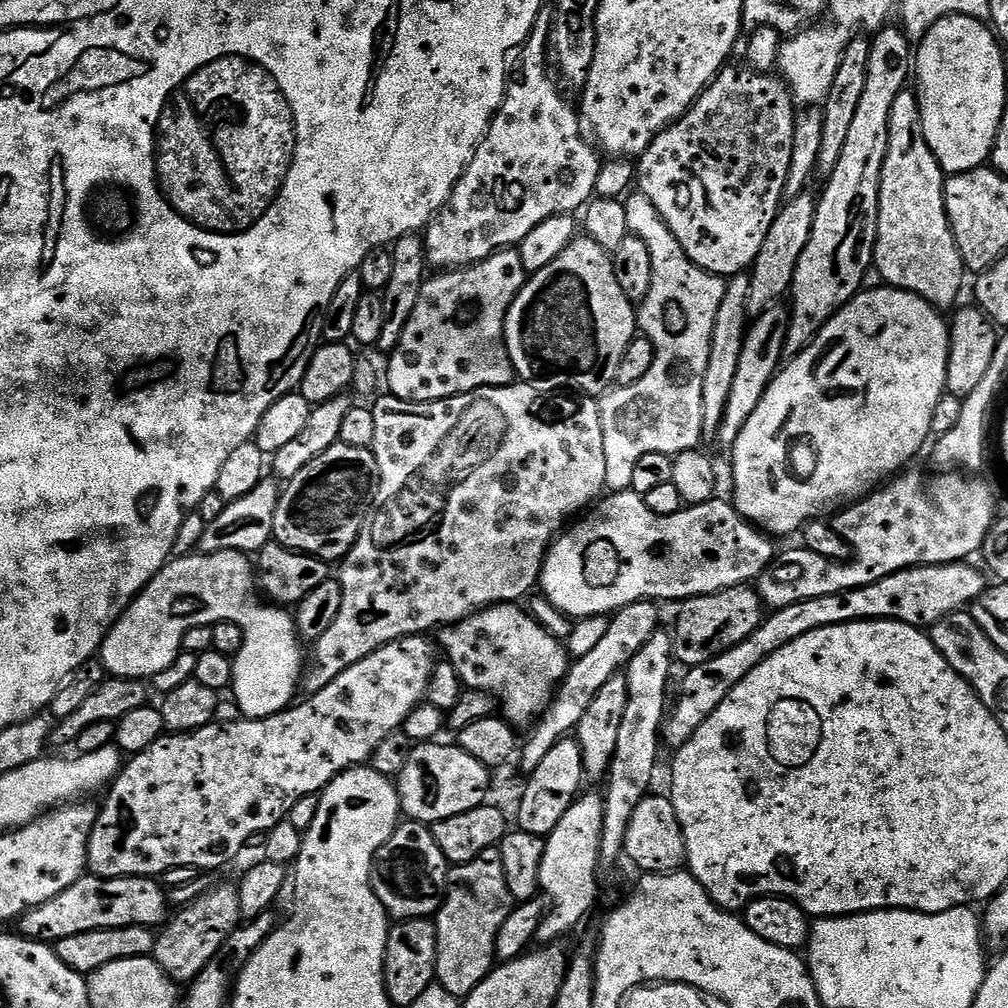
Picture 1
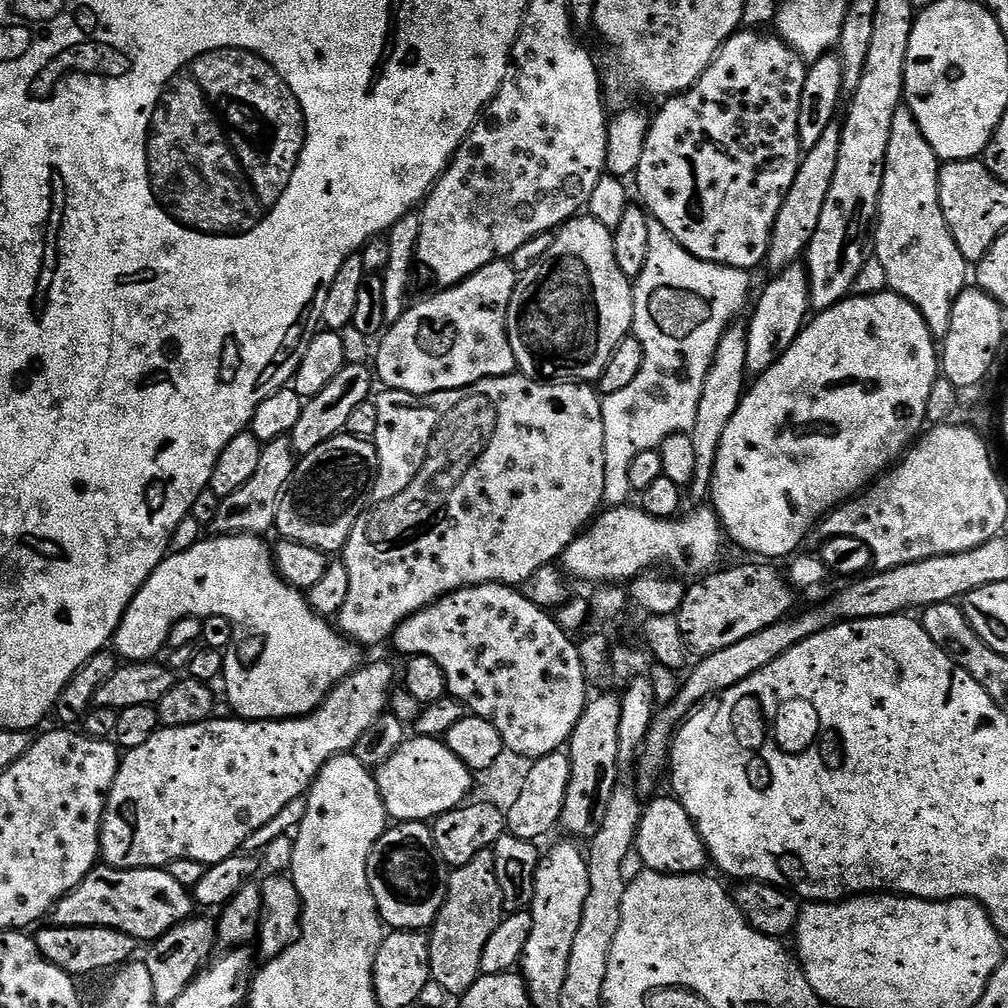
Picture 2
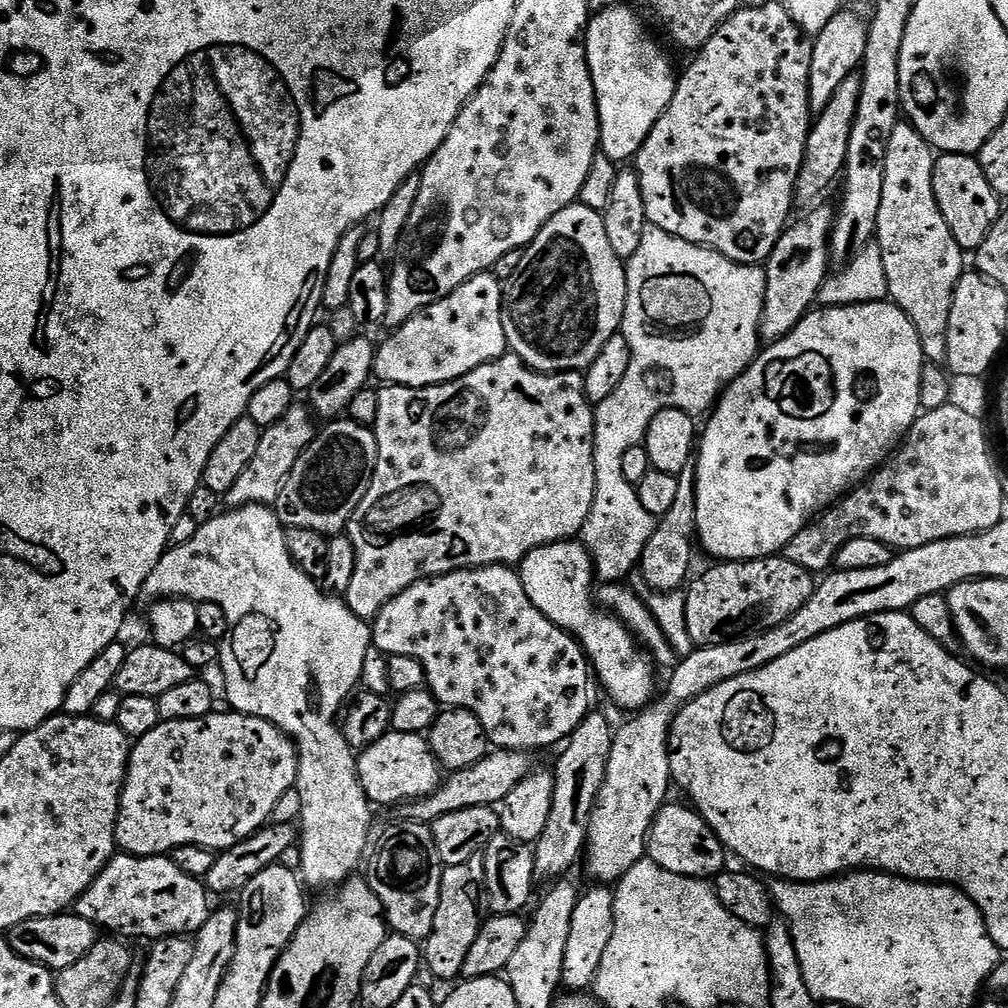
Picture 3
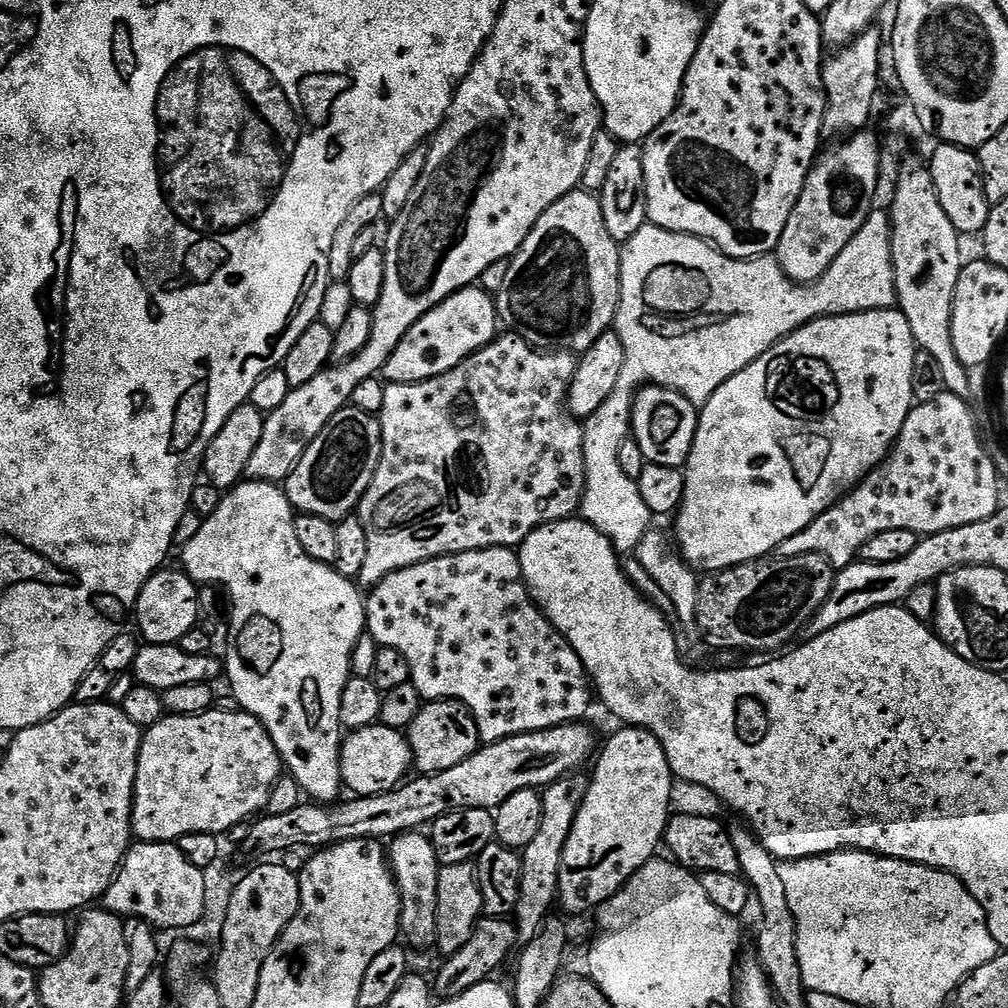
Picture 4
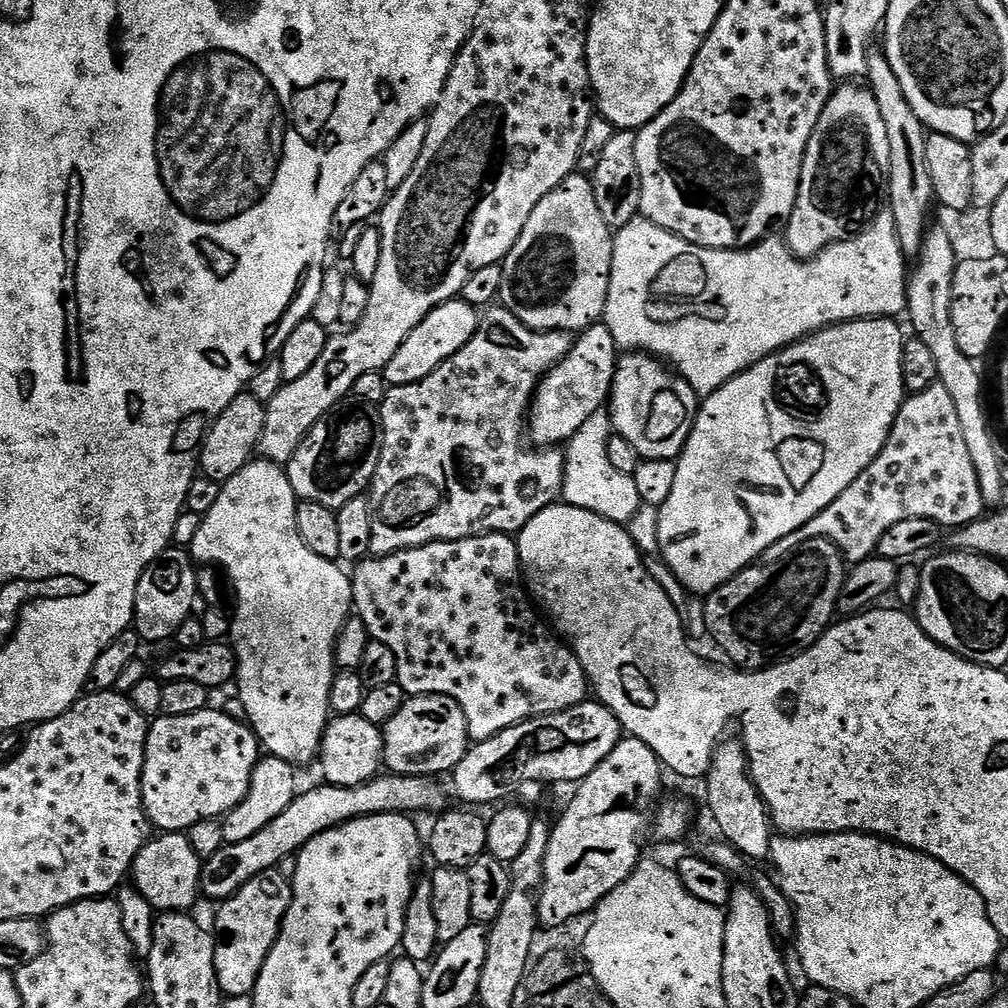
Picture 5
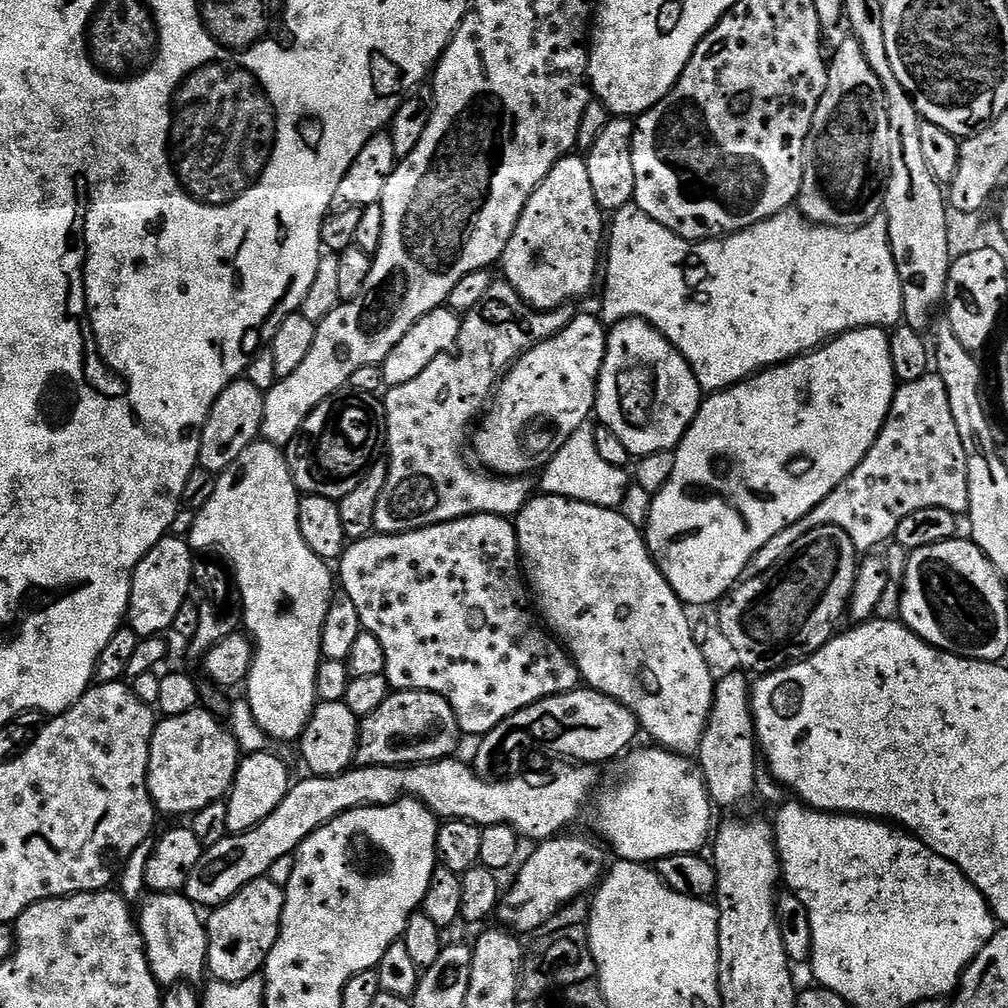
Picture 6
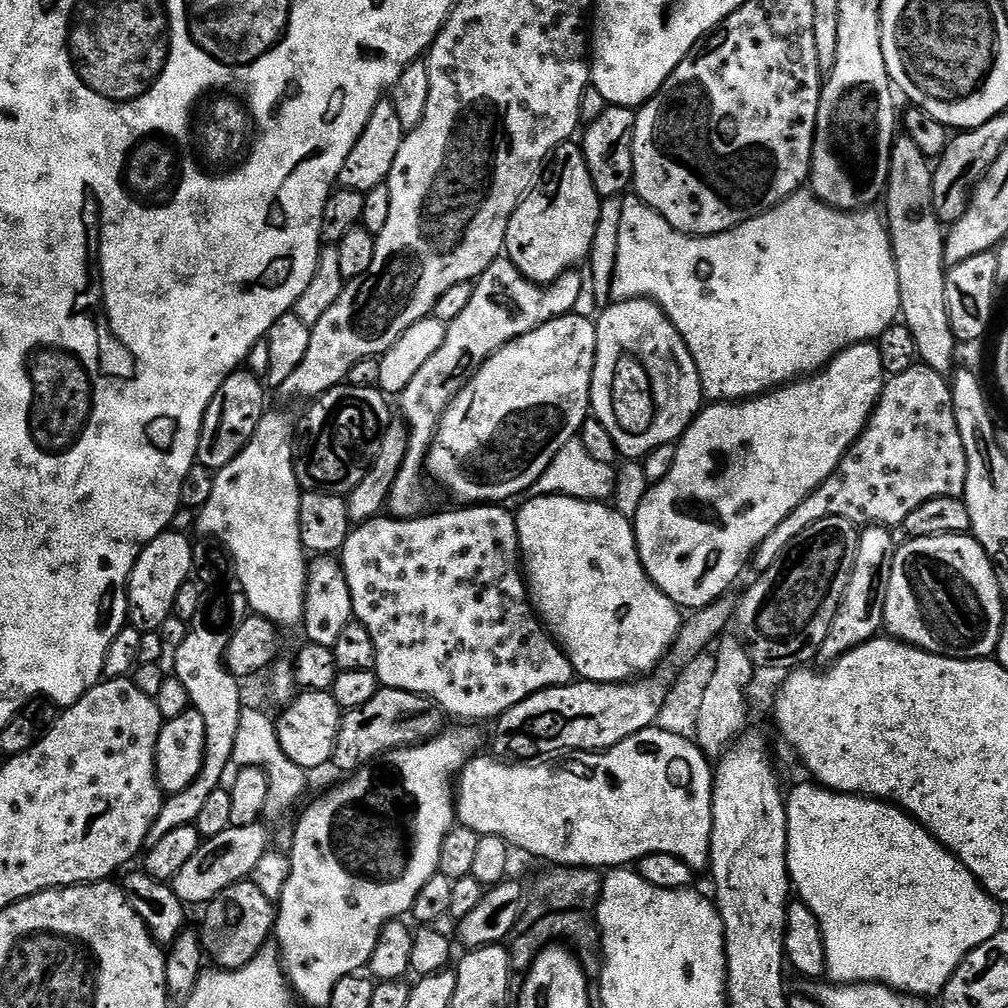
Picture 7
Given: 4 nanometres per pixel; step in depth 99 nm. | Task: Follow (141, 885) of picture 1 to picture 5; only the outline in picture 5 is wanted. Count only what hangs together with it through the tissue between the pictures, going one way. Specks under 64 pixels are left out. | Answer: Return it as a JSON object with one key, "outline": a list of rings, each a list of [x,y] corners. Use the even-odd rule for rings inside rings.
{"outline":[[[166,832],[149,839],[148,843],[140,849],[140,853],[136,855],[136,861],[132,863],[130,873],[131,883],[136,891],[142,894],[142,898],[146,898],[146,902],[150,902],[150,906],[157,913],[165,912],[188,912],[196,904],[196,899],[201,899],[200,891],[200,869],[202,861],[198,854],[194,854],[194,846],[190,846],[187,835],[182,832]]]}

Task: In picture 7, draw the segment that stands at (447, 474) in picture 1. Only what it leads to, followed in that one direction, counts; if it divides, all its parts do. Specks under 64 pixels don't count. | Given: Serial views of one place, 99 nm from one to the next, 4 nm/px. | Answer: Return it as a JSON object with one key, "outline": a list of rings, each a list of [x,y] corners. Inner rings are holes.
{"outline":[[[507,258],[494,261],[481,276],[474,281],[474,294],[470,303],[454,322],[446,325],[446,338],[440,349],[433,354],[414,374],[410,386],[402,390],[398,397],[399,415],[408,427],[408,449],[406,462],[394,478],[394,486],[388,495],[387,511],[398,520],[413,520],[427,516],[433,511],[432,503],[436,500],[437,485],[428,474],[428,451],[436,437],[440,419],[446,414],[450,402],[472,379],[473,374],[484,365],[502,346],[538,330],[554,318],[575,313],[580,295],[585,295],[586,280],[579,276],[579,271],[564,272],[553,284],[535,284],[530,282]]]}

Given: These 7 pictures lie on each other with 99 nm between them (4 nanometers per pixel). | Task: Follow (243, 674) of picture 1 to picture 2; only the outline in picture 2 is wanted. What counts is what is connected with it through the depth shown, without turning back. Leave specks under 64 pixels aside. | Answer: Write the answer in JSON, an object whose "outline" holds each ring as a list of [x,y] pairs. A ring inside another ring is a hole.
{"outline":[[[215,534],[209,535],[207,538],[202,538],[194,546],[190,546],[190,550],[185,552],[172,552],[165,556],[154,570],[154,574],[148,576],[146,583],[140,587],[136,597],[130,602],[130,606],[126,610],[126,614],[122,618],[122,622],[118,626],[114,637],[114,648],[117,653],[125,661],[135,662],[138,660],[154,660],[161,654],[160,651],[165,651],[168,635],[170,630],[180,620],[185,620],[187,616],[203,618],[205,616],[221,616],[222,618],[230,618],[232,623],[232,644],[226,650],[224,658],[224,675],[222,684],[228,687],[226,699],[232,704],[232,711],[237,717],[245,720],[291,720],[293,716],[308,716],[312,711],[324,703],[326,697],[332,692],[332,687],[338,682],[342,682],[351,672],[356,671],[361,667],[362,659],[360,660],[361,649],[357,647],[353,641],[347,636],[341,634],[335,627],[332,628],[325,617],[320,616],[308,604],[308,597],[301,589],[292,588],[284,580],[281,580],[279,572],[276,570],[276,561],[274,552],[271,547],[268,548],[263,544],[263,539],[260,536],[247,536],[246,534],[238,534],[237,536],[218,536]]]}

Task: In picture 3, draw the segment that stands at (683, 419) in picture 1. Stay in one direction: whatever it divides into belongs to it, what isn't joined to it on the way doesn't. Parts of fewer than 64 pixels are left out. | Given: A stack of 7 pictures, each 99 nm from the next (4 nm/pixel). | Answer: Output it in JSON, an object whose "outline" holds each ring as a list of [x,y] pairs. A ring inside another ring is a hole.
{"outline":[[[649,227],[648,231],[644,233],[642,246],[638,246],[635,254],[626,261],[626,271],[628,274],[628,297],[626,298],[622,335],[626,338],[626,342],[630,342],[630,350],[632,351],[630,370],[626,370],[626,378],[622,378],[622,382],[618,382],[618,390],[614,390],[614,394],[610,394],[610,398],[603,400],[595,409],[596,493],[594,494],[594,506],[590,510],[588,520],[584,523],[582,529],[582,543],[588,552],[592,554],[595,575],[604,582],[620,582],[628,578],[626,576],[630,575],[632,571],[637,571],[642,550],[646,546],[646,542],[650,542],[654,527],[654,518],[648,513],[646,506],[642,506],[634,485],[626,482],[626,474],[622,474],[622,462],[626,455],[626,450],[645,443],[645,436],[648,433],[650,422],[662,410],[667,408],[683,408],[685,410],[693,410],[692,408],[711,409],[719,401],[724,389],[733,380],[737,380],[752,365],[752,361],[756,359],[762,348],[760,322],[764,318],[764,295],[766,294],[766,278],[768,277],[767,271],[763,267],[754,264],[736,264],[730,258],[726,258],[722,253],[716,251],[715,248],[704,248],[701,244],[691,244],[682,238],[666,234],[661,228],[654,227]]]}

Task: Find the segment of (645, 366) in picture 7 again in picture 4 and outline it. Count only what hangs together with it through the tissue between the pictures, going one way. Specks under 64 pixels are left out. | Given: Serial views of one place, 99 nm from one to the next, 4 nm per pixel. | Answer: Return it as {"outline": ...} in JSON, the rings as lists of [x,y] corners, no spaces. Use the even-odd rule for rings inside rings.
{"outline":[[[648,384],[641,387],[632,402],[631,435],[649,463],[683,467],[693,446],[697,419],[697,405],[690,403],[685,396],[669,388],[659,388],[657,384]]]}

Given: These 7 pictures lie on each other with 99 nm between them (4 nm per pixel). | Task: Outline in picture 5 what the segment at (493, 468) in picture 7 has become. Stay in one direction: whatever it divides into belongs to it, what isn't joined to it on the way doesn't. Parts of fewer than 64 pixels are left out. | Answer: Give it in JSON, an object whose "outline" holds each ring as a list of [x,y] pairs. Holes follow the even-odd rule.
{"outline":[[[602,322],[579,333],[570,354],[545,374],[532,397],[532,407],[526,417],[526,432],[531,443],[536,446],[563,445],[576,433],[578,426],[590,418],[590,414],[601,411],[612,395],[617,359],[614,334],[610,334]]]}

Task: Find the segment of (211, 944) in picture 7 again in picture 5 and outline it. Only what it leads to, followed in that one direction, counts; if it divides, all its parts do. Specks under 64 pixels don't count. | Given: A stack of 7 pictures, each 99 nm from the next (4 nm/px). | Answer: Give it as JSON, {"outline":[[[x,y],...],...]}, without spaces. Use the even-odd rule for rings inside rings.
{"outline":[[[280,870],[258,874],[219,905],[214,927],[214,966],[225,997],[248,998],[256,991],[262,966],[280,937],[284,916],[292,904],[292,881]]]}

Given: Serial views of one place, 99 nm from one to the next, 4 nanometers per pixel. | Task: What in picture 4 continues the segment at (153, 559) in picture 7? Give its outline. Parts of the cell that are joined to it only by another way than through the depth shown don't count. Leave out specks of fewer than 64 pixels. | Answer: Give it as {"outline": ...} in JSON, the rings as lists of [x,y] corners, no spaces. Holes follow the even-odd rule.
{"outline":[[[161,568],[142,586],[134,609],[134,624],[136,620],[144,644],[179,644],[180,639],[201,623],[200,588],[187,572],[176,568]]]}

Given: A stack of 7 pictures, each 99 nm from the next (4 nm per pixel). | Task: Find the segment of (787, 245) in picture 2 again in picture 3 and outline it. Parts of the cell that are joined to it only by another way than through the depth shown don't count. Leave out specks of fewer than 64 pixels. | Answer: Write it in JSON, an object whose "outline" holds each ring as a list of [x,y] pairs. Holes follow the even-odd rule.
{"outline":[[[854,74],[850,78],[846,78],[846,82],[842,82],[842,86],[838,86],[838,91],[835,92],[834,98],[830,98],[830,103],[826,106],[826,110],[822,110],[815,117],[812,125],[812,133],[808,135],[808,146],[804,155],[804,165],[796,183],[795,203],[797,205],[815,205],[819,201],[816,199],[835,180],[837,183],[841,179],[844,164],[848,161],[850,138],[854,130],[856,115],[858,114],[862,88],[861,77],[859,75]]]}

